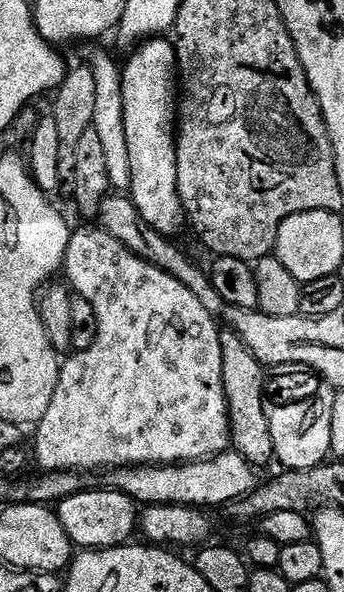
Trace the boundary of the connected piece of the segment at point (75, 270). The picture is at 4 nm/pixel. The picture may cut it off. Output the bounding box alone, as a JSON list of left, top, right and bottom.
[33,228,231,472]

